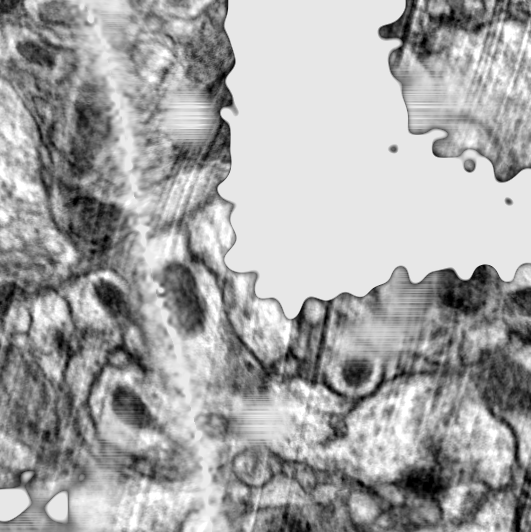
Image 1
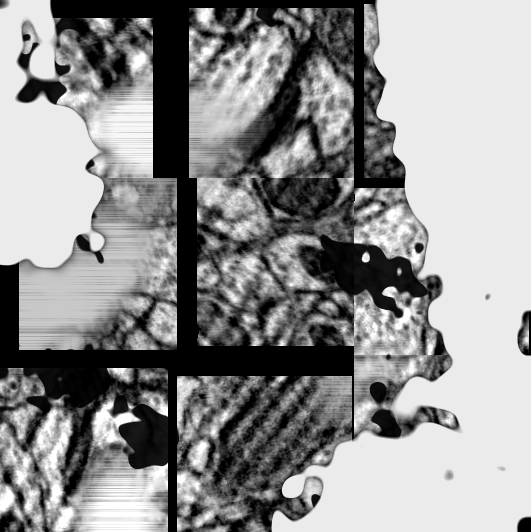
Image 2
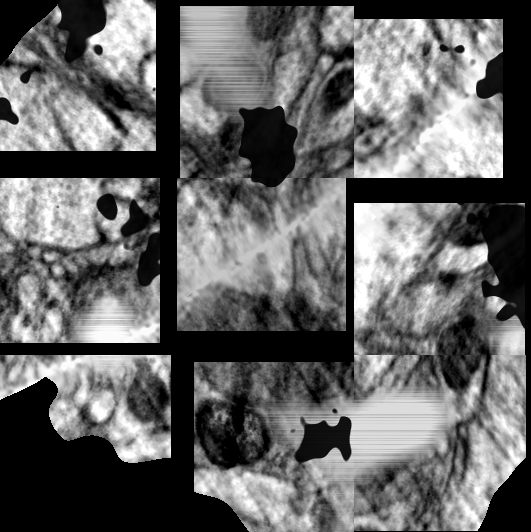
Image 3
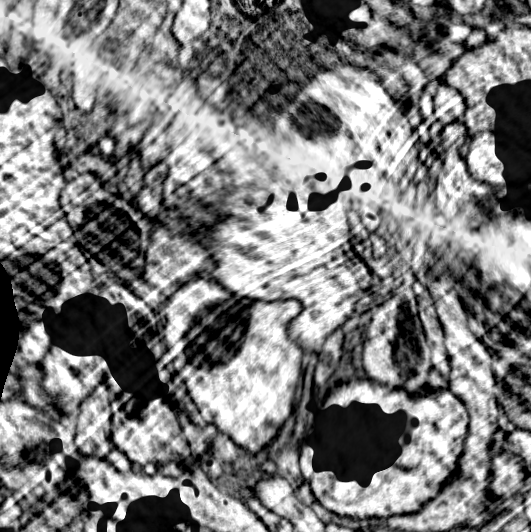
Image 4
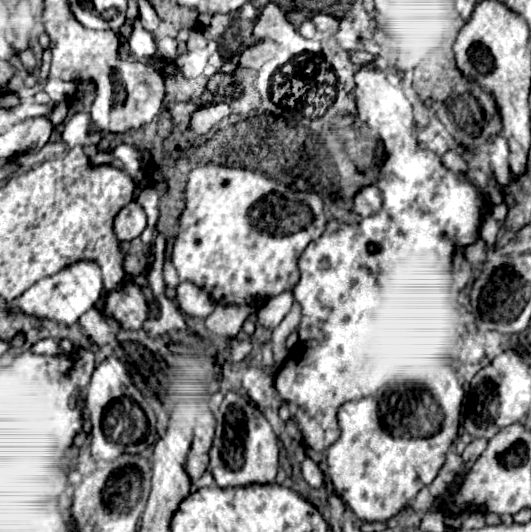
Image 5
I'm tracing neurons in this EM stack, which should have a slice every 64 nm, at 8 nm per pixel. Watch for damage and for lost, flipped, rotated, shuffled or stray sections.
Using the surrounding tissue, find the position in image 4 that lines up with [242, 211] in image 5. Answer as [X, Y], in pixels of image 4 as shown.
[347, 115]

